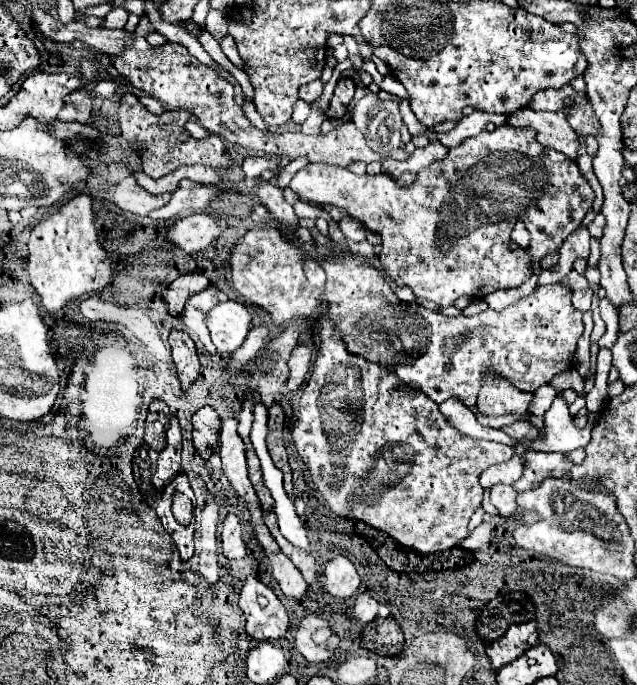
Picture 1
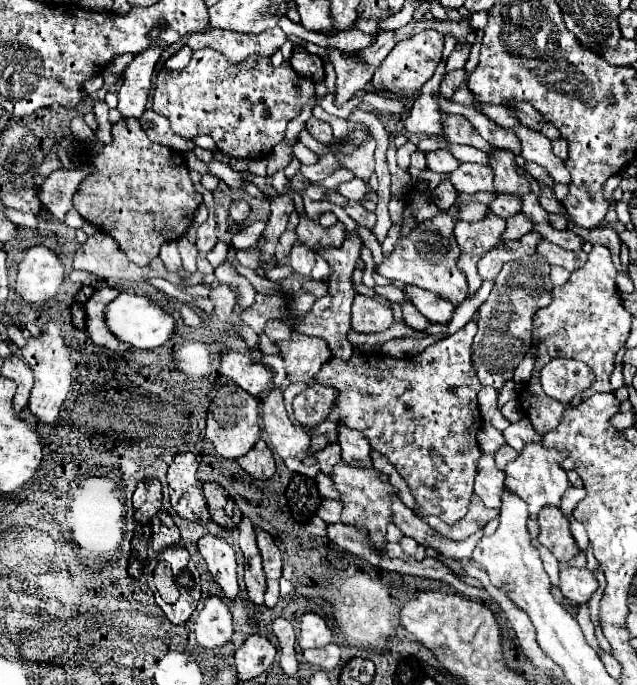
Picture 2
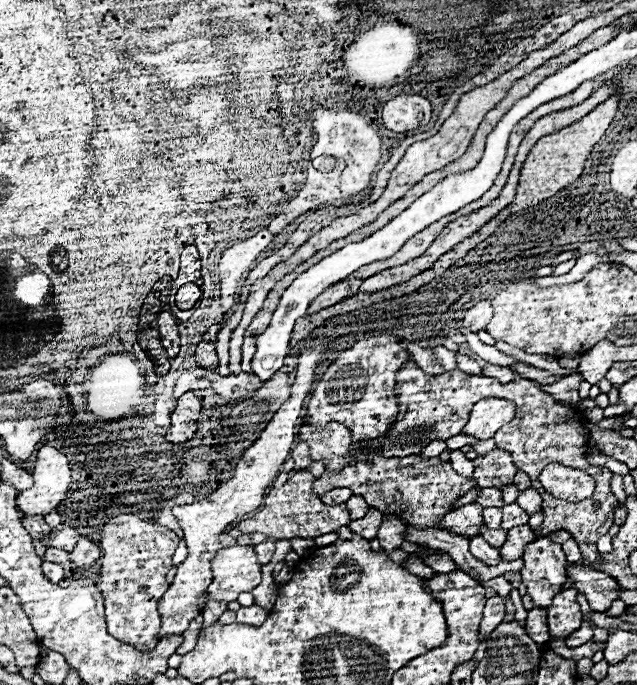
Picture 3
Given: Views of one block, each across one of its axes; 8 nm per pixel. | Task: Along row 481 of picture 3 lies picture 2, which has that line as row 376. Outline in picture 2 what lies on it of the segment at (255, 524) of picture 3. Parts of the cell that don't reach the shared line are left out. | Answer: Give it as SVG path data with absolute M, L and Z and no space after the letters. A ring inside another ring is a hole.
M294 332L292 340L278 342L276 348L284 356L290 382L310 382L318 374L322 362L328 360L328 346L322 338L298 332Z

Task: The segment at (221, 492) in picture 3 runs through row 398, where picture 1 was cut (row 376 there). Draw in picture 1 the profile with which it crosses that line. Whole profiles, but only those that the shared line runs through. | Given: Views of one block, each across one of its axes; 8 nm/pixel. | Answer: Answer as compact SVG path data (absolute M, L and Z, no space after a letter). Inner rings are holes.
M296 346L294 352L290 352L290 374L288 374L288 390L298 390L298 386L302 386L304 376L310 368L310 358L312 358L312 350L308 346Z

